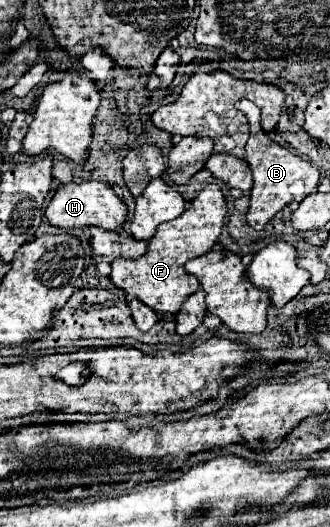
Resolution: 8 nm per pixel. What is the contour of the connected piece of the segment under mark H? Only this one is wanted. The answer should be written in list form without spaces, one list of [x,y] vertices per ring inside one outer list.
[[[70,182],[66,186],[60,186],[50,200],[46,208],[46,218],[52,226],[58,228],[86,228],[86,226],[98,226],[108,232],[116,232],[126,222],[128,210],[126,204],[114,194],[114,190],[106,182]]]

